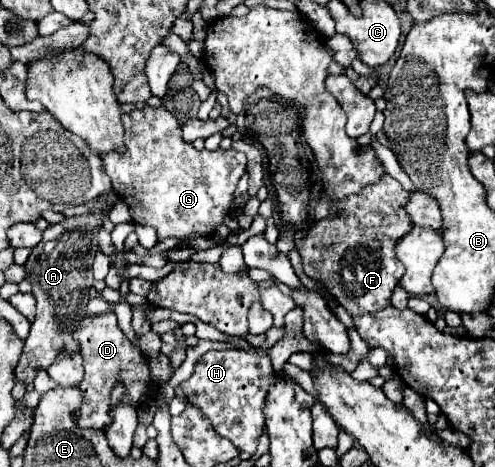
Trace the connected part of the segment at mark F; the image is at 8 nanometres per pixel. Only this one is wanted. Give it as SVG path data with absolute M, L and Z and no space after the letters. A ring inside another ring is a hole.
M383 175L379 183L341 199L337 213L315 221L301 239L295 239L305 275L323 283L353 317L387 307L393 287L405 275L405 267L395 255L395 243L413 227L411 217L403 211L407 195L399 181Z

